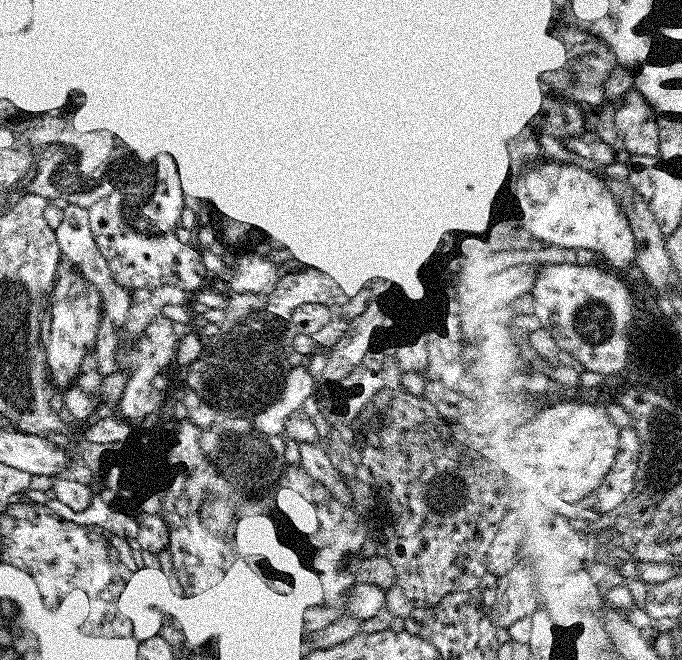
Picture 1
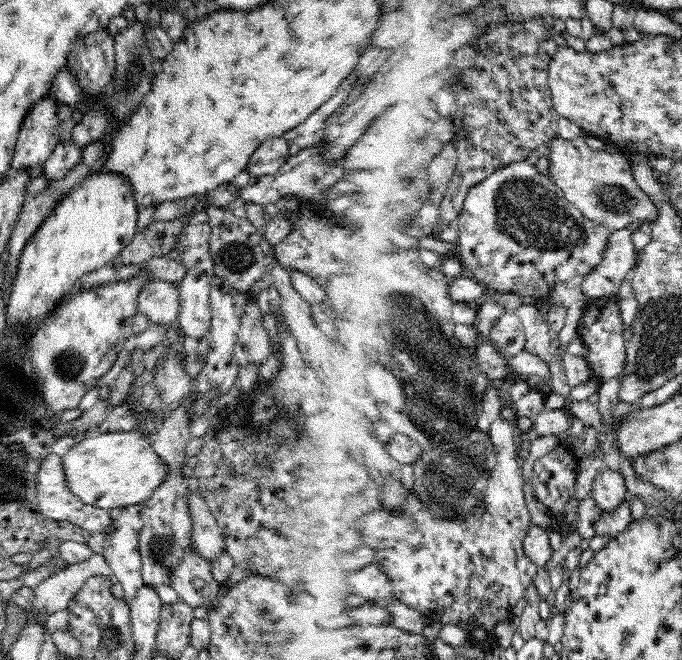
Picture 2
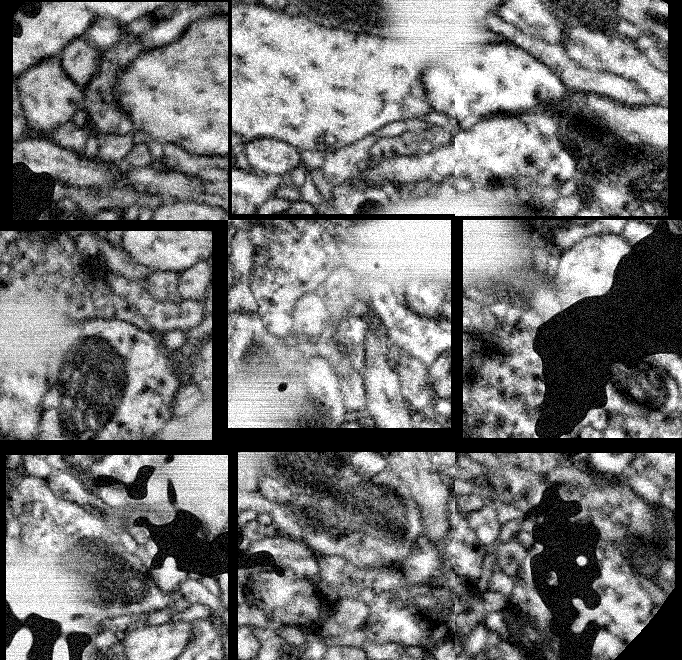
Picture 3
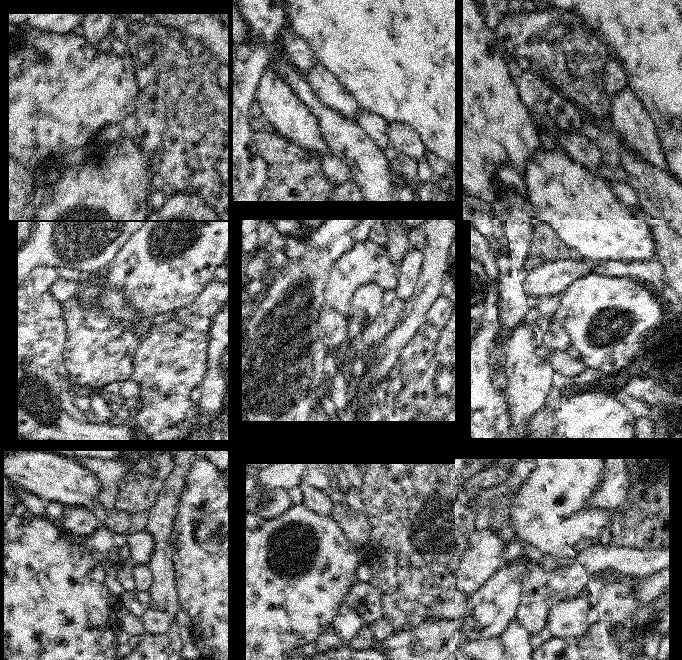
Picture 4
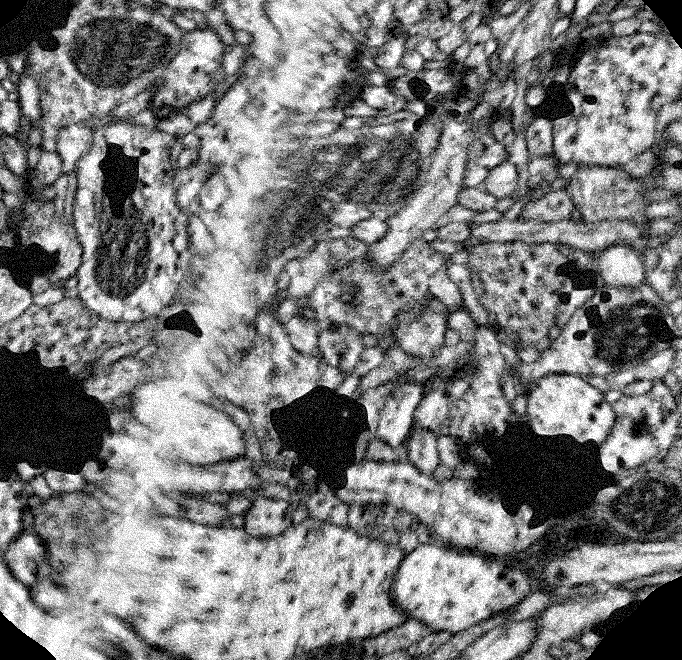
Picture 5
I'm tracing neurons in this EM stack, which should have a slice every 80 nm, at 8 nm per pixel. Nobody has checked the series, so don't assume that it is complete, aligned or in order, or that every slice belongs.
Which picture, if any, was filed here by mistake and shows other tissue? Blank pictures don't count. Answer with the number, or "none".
none

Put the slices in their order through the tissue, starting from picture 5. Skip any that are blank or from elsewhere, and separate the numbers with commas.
5, 3, 2, 1, 4

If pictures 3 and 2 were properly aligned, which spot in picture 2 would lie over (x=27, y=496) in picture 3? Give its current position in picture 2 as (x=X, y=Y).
(x=671, y=235)

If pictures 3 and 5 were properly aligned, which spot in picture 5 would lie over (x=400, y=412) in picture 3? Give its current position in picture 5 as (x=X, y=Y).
(x=404, y=244)

